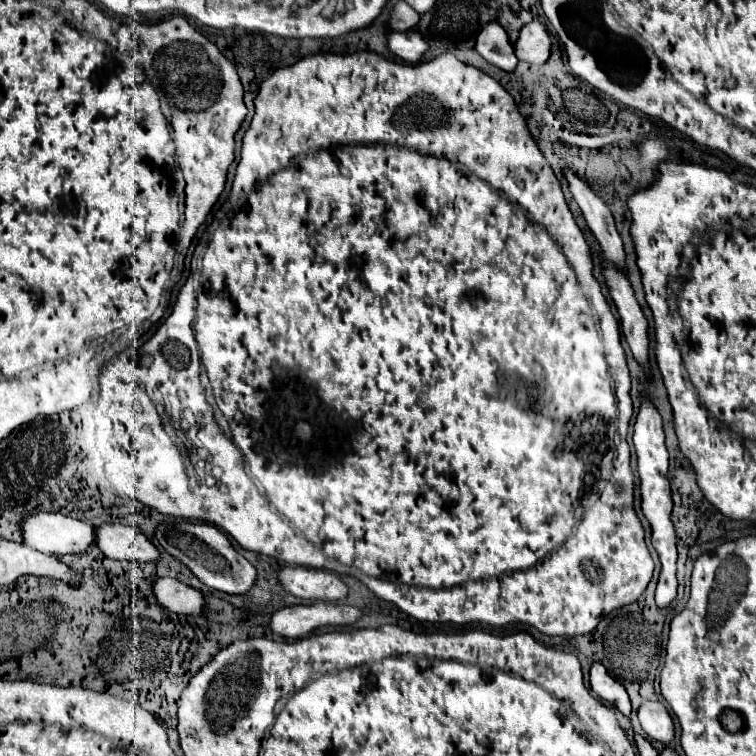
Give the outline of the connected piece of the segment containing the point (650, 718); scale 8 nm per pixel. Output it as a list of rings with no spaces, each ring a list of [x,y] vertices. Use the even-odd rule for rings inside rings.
[[[645,702],[639,708],[639,722],[645,730],[645,734],[651,740],[657,740],[661,744],[671,744],[673,740],[673,720],[667,712],[667,708],[661,702]]]

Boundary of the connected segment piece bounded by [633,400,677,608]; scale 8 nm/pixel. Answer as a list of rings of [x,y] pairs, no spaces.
[[[643,400],[641,410],[637,414],[635,422],[635,432],[633,432],[633,444],[637,452],[637,472],[639,472],[639,490],[641,490],[641,512],[651,524],[651,544],[659,554],[661,560],[661,574],[655,590],[655,604],[657,608],[667,608],[675,596],[677,596],[677,578],[675,578],[675,562],[677,562],[677,534],[675,526],[671,522],[671,512],[673,512],[673,498],[671,498],[671,484],[667,478],[669,470],[669,454],[665,448],[665,436],[661,428],[661,416],[657,408]]]

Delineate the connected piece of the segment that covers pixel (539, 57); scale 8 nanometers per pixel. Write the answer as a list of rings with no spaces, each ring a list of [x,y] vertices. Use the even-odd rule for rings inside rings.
[[[539,20],[525,24],[519,32],[519,40],[515,42],[515,52],[519,60],[545,64],[551,54],[551,40],[545,26]]]

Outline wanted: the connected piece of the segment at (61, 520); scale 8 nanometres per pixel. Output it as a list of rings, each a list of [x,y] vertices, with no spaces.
[[[43,512],[37,516],[29,516],[21,524],[25,544],[47,554],[83,554],[93,546],[93,532],[91,524],[81,520]]]

